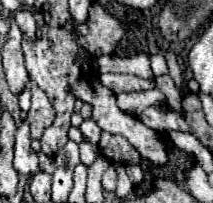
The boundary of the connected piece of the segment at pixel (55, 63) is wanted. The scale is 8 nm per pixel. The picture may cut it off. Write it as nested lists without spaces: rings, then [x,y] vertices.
[[[40,26],[36,32],[36,40],[26,40],[22,42],[22,52],[24,52],[24,60],[26,60],[26,68],[30,74],[30,80],[34,80],[52,100],[52,106],[56,110],[56,120],[52,126],[48,126],[44,130],[44,136],[40,138],[42,144],[42,152],[48,156],[56,156],[56,152],[68,142],[68,128],[70,128],[70,116],[72,116],[72,108],[74,108],[74,98],[72,94],[66,90],[80,74],[82,74],[82,48],[78,44],[78,40],[74,38],[70,28],[58,28],[52,30],[48,26]]]

